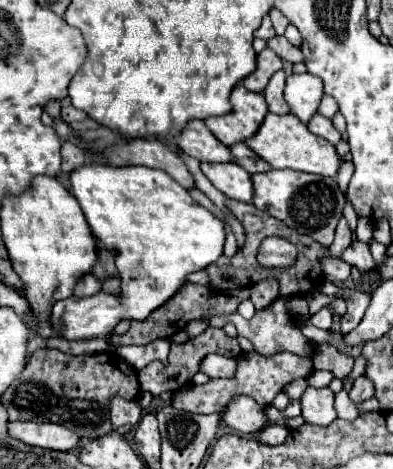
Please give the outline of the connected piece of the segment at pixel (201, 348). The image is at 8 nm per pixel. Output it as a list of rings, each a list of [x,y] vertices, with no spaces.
[[[208,328],[206,332],[202,332],[200,336],[188,340],[188,342],[182,342],[182,344],[172,342],[172,348],[170,348],[170,354],[168,354],[168,364],[154,361],[150,366],[140,370],[140,374],[138,374],[140,388],[152,392],[154,396],[158,396],[160,392],[176,392],[176,390],[184,388],[190,382],[190,378],[198,372],[198,364],[200,364],[200,360],[206,354],[216,352],[216,354],[222,354],[222,356],[228,356],[228,358],[238,358],[242,354],[242,350],[238,346],[238,340],[236,338],[228,338],[228,344],[226,344],[226,338],[228,336],[224,334],[222,328]]]

